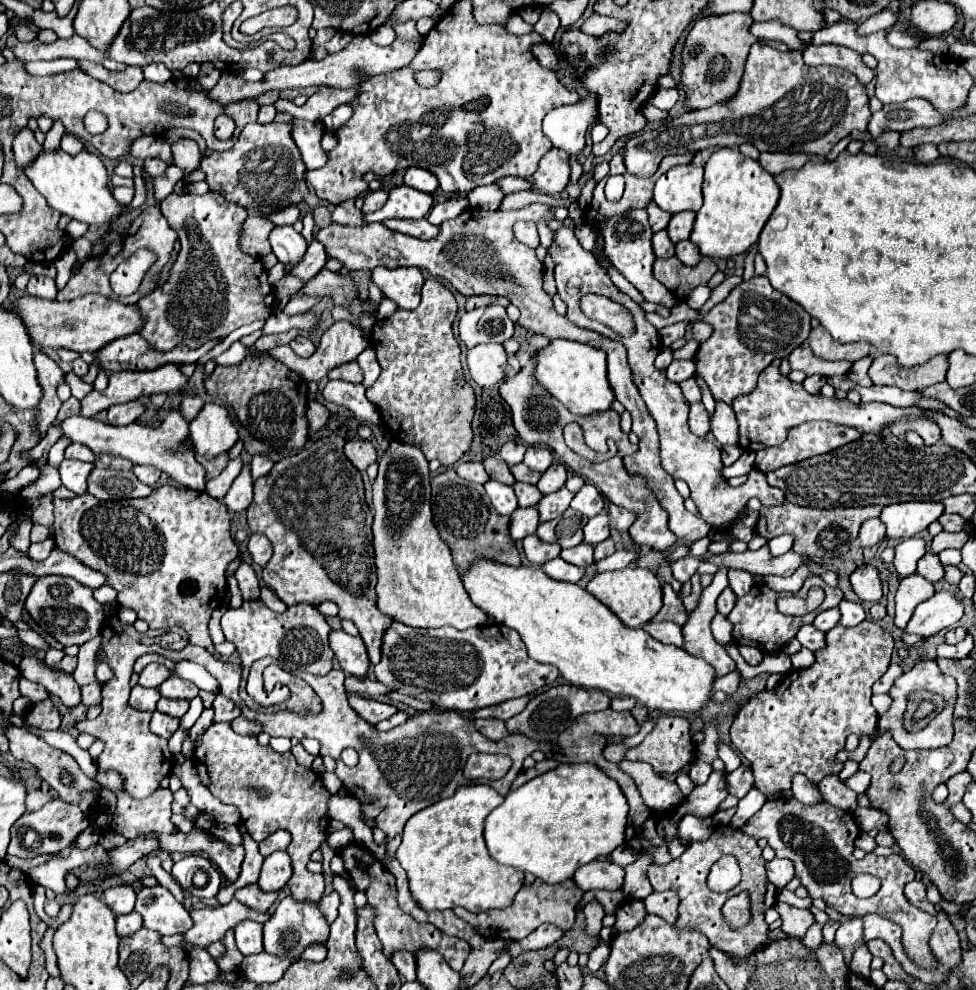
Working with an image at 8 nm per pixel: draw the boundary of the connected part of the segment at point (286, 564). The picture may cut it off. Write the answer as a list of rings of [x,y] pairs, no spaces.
[[[337,435],[321,437],[315,443],[311,443],[307,449],[299,451],[297,455],[289,455],[273,465],[273,471],[261,479],[257,479],[255,485],[255,497],[253,503],[247,509],[247,521],[249,529],[253,533],[263,533],[269,537],[273,545],[273,557],[263,567],[263,581],[267,583],[273,593],[283,599],[287,605],[295,603],[309,603],[319,605],[327,599],[335,601],[339,605],[339,617],[351,619],[359,635],[367,647],[369,663],[375,665],[381,657],[381,635],[385,627],[393,619],[383,615],[373,599],[377,573],[373,563],[373,535],[371,535],[371,523],[373,513],[369,511],[365,503],[365,491],[361,473],[347,461],[343,453],[345,439]]]

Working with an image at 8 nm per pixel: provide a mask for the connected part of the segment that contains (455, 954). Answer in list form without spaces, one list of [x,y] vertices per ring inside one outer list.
[[[349,843],[343,851],[339,851],[339,855],[345,861],[345,869],[349,873],[349,877],[355,881],[359,891],[367,893],[367,901],[375,907],[377,911],[377,923],[375,923],[375,931],[379,935],[379,941],[383,945],[383,953],[391,959],[395,951],[409,951],[409,953],[417,953],[421,949],[431,949],[437,951],[445,957],[445,961],[449,963],[451,969],[461,971],[467,955],[471,953],[471,945],[459,937],[449,937],[443,931],[439,931],[433,923],[419,923],[415,921],[411,915],[403,913],[397,905],[397,891],[395,891],[395,877],[383,867],[383,863],[379,859],[375,859],[373,855],[369,855],[371,851],[359,843]]]

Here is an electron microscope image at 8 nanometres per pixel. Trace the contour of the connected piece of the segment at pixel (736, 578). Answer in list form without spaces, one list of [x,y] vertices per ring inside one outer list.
[[[729,571],[727,575],[729,575],[729,587],[737,597],[747,595],[749,589],[753,587],[753,575],[749,575],[747,571]]]

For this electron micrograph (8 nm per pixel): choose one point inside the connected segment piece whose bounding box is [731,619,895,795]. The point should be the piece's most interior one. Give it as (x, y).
(798, 728)

